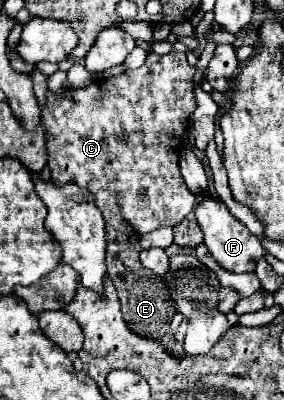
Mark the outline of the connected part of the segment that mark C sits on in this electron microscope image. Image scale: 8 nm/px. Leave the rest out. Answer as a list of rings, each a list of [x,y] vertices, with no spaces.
[[[148,54],[146,62],[136,70],[126,70],[108,80],[100,80],[80,90],[66,90],[64,96],[48,92],[42,110],[42,124],[48,132],[48,166],[56,184],[74,180],[80,188],[96,194],[102,188],[122,192],[122,216],[138,234],[152,232],[162,226],[176,226],[190,216],[196,196],[188,190],[180,168],[178,154],[188,128],[188,116],[196,108],[192,94],[194,68],[186,62],[186,54]]]

